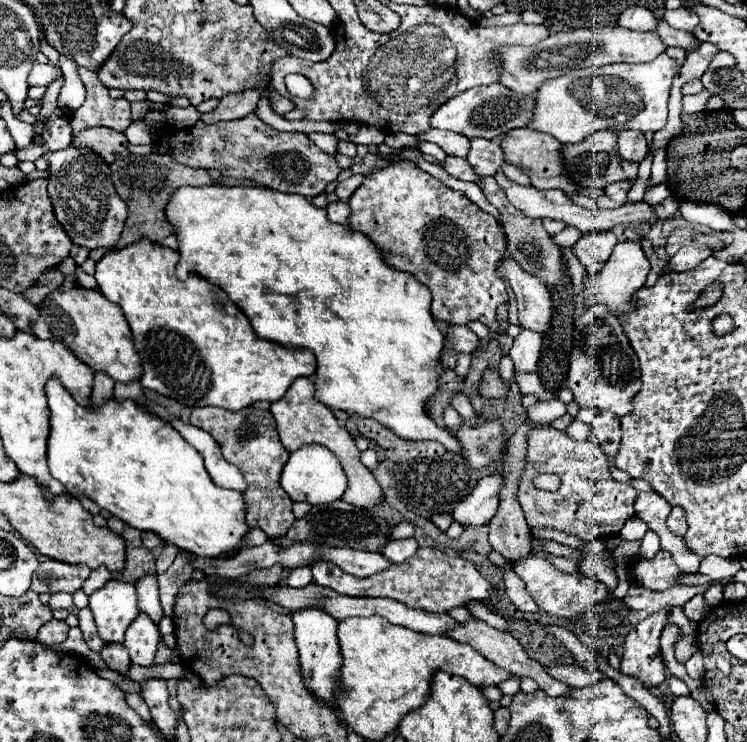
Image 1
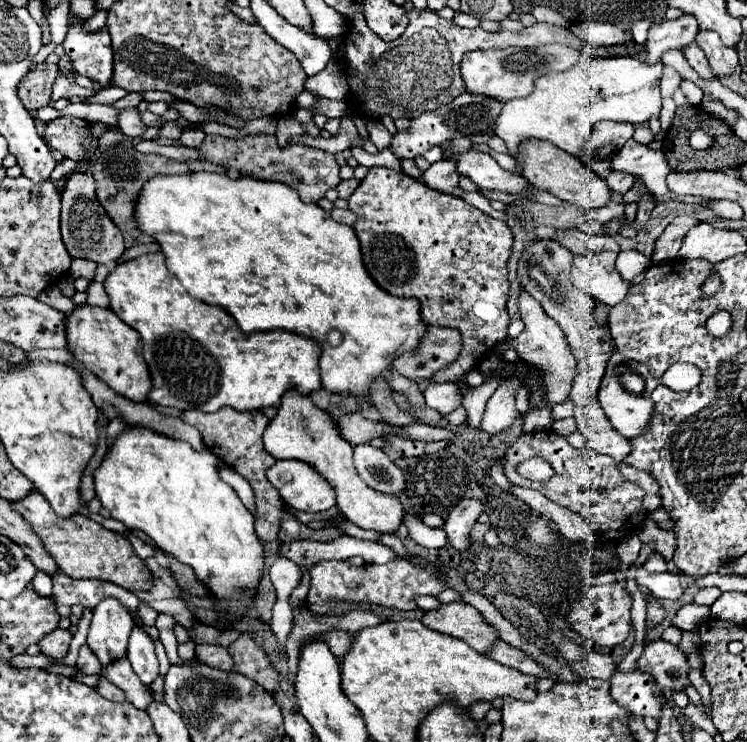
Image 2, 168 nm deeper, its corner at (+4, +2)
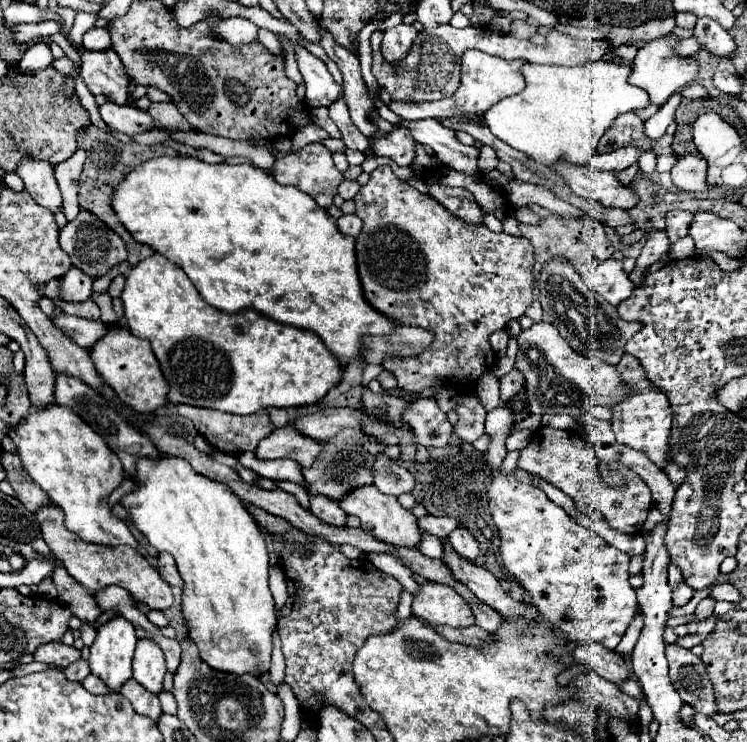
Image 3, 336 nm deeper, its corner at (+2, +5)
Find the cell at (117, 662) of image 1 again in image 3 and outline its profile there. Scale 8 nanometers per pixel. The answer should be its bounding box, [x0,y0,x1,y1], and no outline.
[120,680,162,722]

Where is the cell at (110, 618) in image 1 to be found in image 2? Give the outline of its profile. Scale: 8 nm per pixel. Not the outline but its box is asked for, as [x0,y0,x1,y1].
[88,597,134,665]

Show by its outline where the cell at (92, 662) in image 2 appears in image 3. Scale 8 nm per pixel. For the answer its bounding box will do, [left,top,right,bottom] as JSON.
[64,660,90,682]

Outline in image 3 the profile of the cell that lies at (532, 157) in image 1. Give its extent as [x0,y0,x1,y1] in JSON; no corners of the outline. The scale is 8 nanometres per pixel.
[554,164,638,210]

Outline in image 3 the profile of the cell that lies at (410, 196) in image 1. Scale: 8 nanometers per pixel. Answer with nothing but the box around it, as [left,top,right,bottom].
[354,166,534,398]

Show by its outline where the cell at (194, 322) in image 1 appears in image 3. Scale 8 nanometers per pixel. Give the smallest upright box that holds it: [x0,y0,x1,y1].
[122,254,342,414]

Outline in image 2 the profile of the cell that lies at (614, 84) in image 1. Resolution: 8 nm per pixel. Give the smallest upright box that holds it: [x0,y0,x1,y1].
[496,57,662,157]

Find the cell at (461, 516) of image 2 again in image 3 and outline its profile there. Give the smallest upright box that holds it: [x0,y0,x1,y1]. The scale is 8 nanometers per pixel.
[448,528,478,562]

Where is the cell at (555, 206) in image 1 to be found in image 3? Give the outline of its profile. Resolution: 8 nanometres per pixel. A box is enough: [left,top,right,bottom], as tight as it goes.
[396,120,480,172]

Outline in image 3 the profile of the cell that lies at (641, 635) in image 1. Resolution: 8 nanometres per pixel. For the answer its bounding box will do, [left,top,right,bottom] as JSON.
[666,644,718,716]

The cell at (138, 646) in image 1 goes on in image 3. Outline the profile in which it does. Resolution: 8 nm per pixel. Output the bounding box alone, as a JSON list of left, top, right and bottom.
[134,640,166,694]

